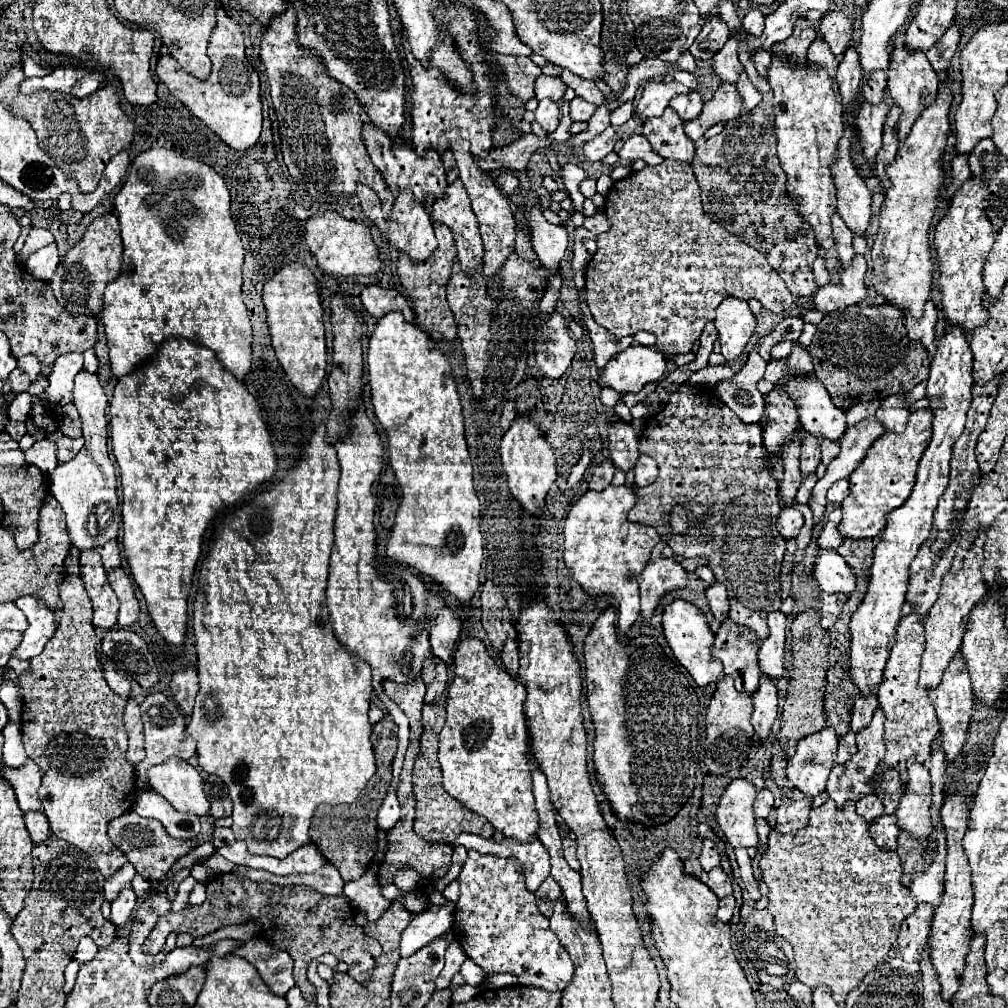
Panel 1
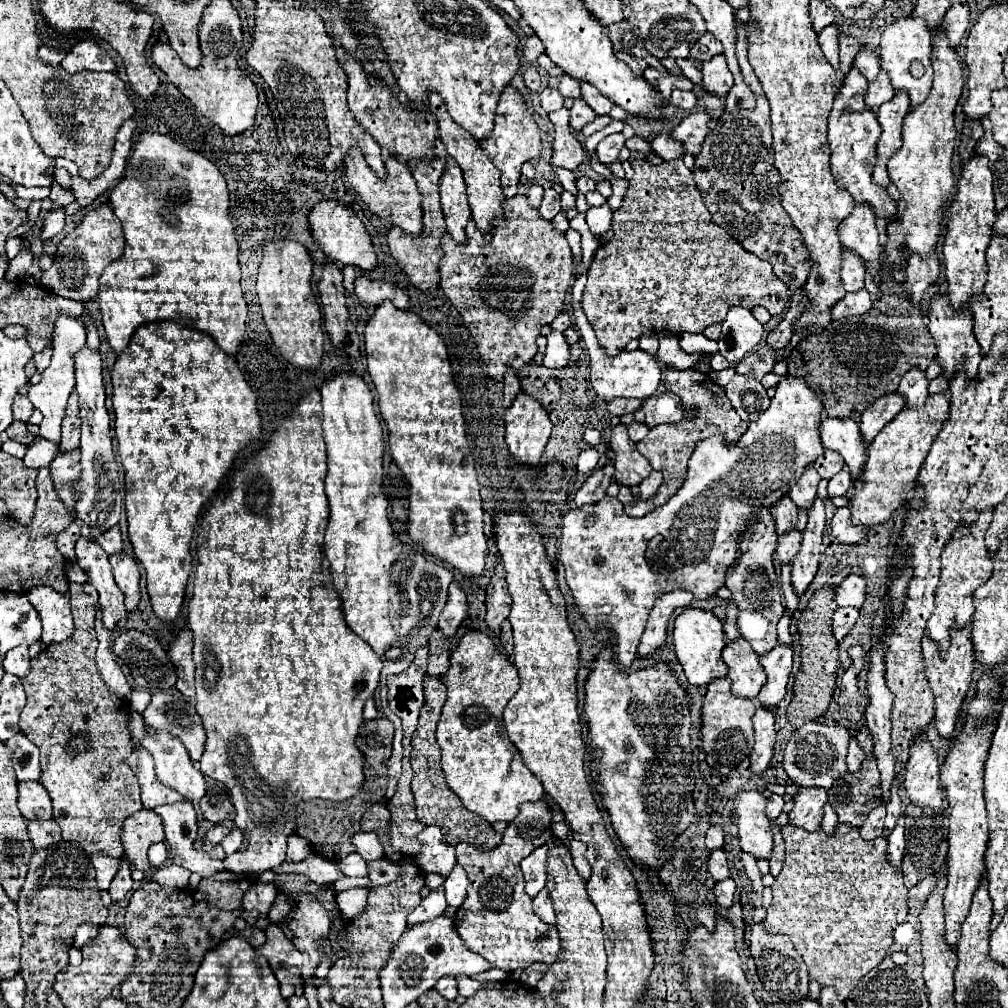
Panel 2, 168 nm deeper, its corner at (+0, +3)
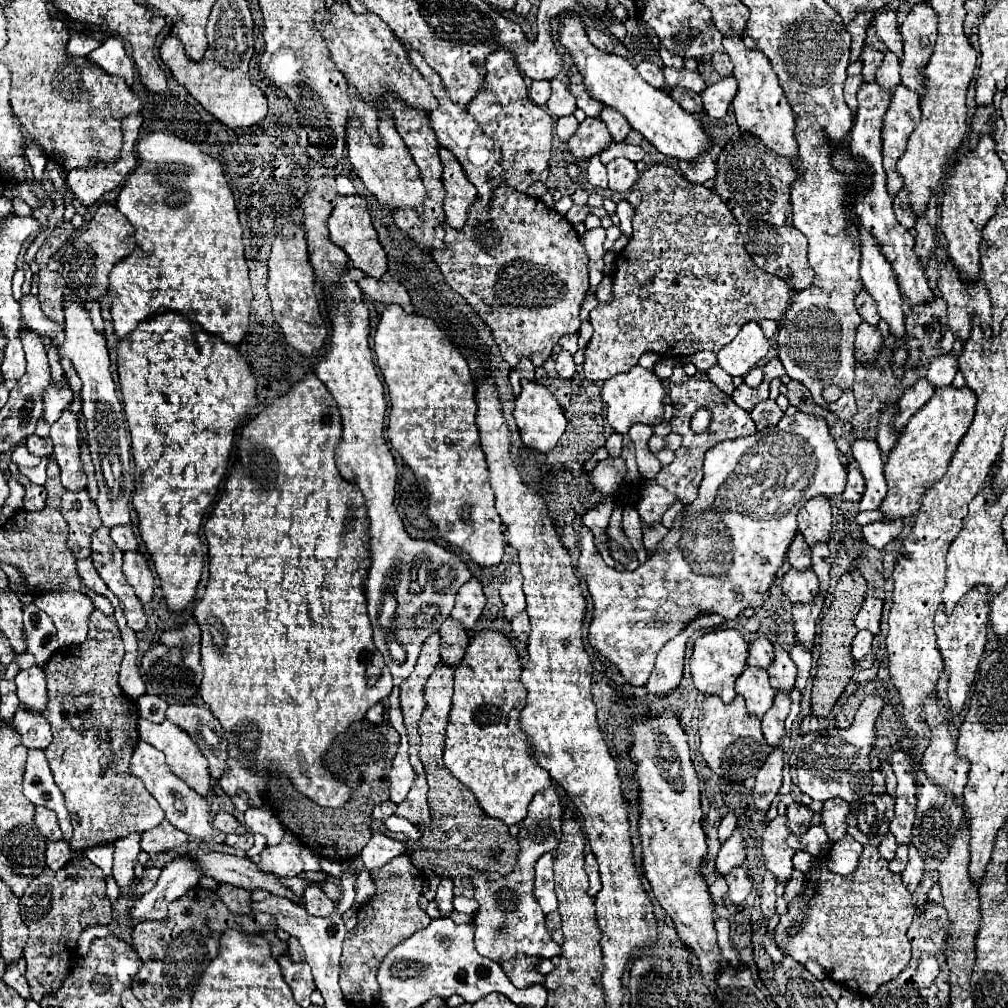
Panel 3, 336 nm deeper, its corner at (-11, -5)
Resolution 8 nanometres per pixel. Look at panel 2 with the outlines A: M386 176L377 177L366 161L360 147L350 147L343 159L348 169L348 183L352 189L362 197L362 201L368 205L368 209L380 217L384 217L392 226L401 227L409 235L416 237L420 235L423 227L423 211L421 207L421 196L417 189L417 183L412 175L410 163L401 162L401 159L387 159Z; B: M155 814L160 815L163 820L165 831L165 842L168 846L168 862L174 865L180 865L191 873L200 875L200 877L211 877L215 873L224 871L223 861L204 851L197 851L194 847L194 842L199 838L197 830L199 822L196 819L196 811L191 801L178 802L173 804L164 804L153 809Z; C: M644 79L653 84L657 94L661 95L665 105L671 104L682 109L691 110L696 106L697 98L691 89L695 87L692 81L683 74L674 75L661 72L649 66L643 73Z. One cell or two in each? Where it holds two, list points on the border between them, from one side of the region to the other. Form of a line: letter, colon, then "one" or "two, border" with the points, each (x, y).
A: one
B: one
C: two, border (690, 90), (675, 87), (669, 94), (669, 102)

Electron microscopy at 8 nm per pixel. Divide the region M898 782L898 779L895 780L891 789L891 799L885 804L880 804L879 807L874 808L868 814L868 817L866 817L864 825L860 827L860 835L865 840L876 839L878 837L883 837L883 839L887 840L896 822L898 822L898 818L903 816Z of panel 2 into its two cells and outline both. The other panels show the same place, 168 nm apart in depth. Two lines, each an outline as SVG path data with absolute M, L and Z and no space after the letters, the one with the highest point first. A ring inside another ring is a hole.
M898 779L895 780L894 785L891 789L891 799L888 800L888 802L885 803L885 809L887 812L887 815L885 817L885 832L883 834L883 839L888 839L889 834L894 829L894 826L896 825L896 822L898 822L898 818L903 816L903 806L902 806L902 800L899 797L899 783Z
M880 804L868 814L866 817L864 825L860 827L860 835L865 840L876 839L878 837L883 837L885 832L885 817L887 815L885 804Z

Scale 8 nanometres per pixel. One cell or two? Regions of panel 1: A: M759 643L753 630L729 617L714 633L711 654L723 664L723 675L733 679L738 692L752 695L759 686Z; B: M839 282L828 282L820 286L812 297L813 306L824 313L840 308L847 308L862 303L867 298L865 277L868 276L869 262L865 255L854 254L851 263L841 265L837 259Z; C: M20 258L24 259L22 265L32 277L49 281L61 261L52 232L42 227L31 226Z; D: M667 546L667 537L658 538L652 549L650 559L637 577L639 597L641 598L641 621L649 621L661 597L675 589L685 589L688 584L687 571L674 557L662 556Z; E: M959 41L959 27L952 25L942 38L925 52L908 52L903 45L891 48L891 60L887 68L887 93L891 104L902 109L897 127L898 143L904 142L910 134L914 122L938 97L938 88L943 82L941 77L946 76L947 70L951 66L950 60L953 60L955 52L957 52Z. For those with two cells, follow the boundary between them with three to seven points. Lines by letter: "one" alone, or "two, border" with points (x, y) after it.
A: one
B: one
C: two, border (54, 243), (47, 243), (23, 258)
D: one
E: two, border (925, 52), (931, 68), (941, 76)

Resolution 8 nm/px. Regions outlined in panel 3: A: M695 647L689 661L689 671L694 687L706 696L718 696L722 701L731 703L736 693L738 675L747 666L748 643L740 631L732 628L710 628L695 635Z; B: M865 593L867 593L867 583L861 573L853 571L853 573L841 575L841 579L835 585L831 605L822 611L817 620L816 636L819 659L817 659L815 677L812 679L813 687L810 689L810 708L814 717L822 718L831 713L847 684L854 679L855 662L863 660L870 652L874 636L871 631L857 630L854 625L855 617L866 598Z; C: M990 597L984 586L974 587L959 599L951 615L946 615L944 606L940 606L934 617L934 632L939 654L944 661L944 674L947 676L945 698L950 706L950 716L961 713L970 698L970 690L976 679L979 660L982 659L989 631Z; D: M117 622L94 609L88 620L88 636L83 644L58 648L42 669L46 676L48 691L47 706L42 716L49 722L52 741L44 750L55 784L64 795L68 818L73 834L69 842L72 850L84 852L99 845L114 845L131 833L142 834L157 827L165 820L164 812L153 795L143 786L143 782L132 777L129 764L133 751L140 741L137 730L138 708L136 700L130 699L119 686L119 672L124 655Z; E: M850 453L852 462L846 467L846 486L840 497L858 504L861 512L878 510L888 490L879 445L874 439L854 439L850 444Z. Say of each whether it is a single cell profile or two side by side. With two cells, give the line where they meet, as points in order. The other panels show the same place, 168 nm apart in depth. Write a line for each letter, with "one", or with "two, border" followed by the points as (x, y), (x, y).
A: one
B: two, border (858, 630), (852, 638), (850, 646), (850, 654), (855, 661)
C: one
D: one
E: two, border (852, 460), (855, 461), (864, 480), (864, 489), (858, 503)

